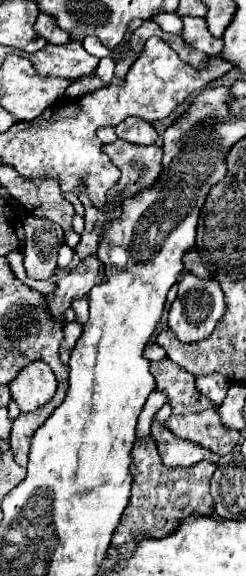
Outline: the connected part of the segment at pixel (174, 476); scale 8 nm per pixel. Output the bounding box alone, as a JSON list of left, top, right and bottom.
[115,436,215,540]

